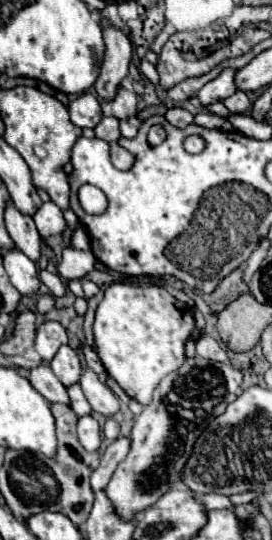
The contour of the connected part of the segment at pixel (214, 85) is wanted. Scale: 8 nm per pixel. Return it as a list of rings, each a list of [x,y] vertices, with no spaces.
[[[225,69],[217,79],[209,81],[201,91],[195,93],[197,101],[201,107],[207,107],[211,103],[217,103],[217,101],[225,101],[229,95],[235,93],[235,71],[233,69]]]

